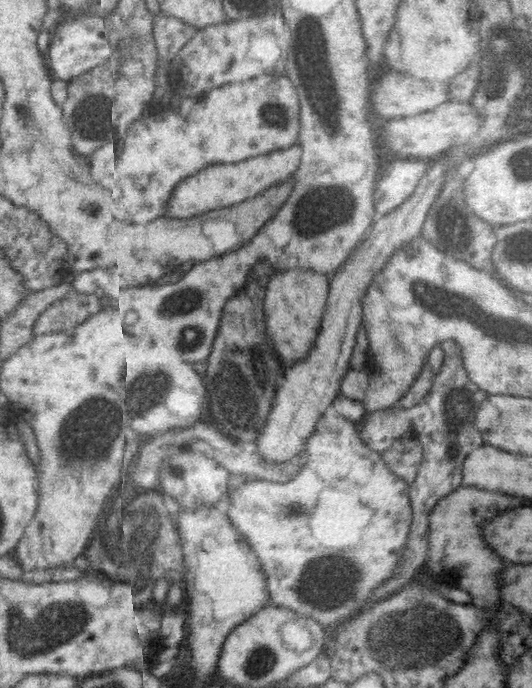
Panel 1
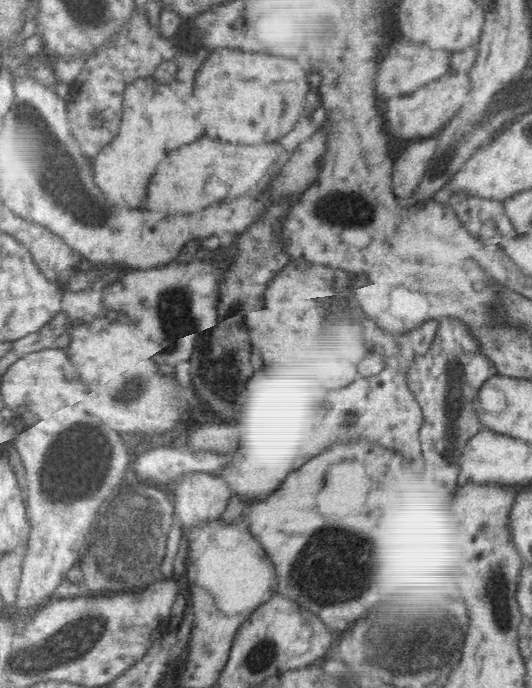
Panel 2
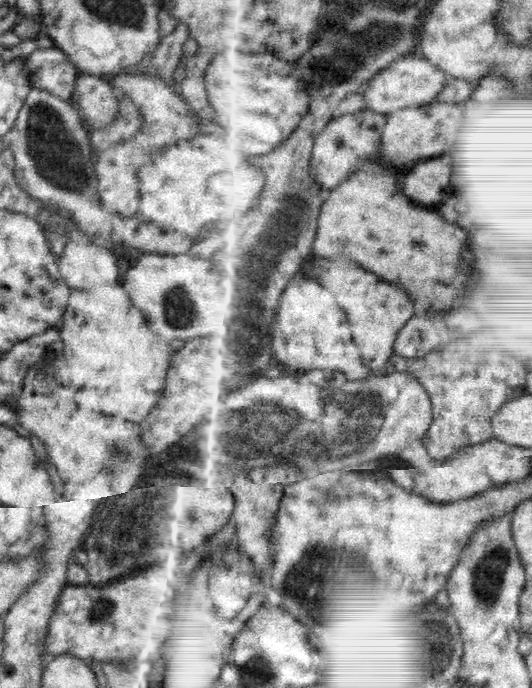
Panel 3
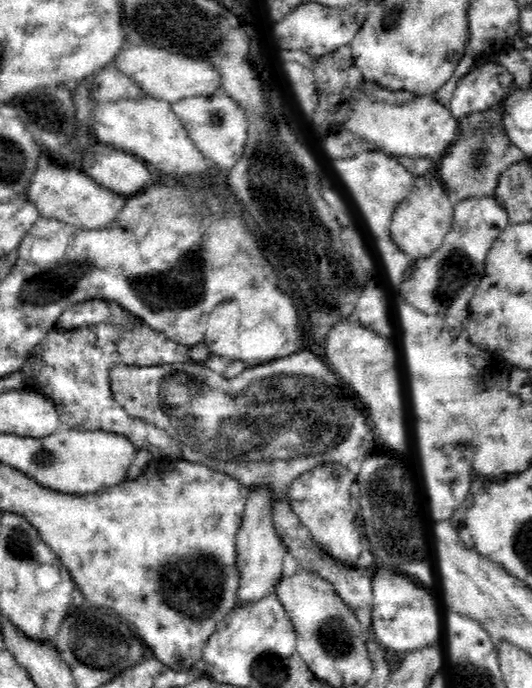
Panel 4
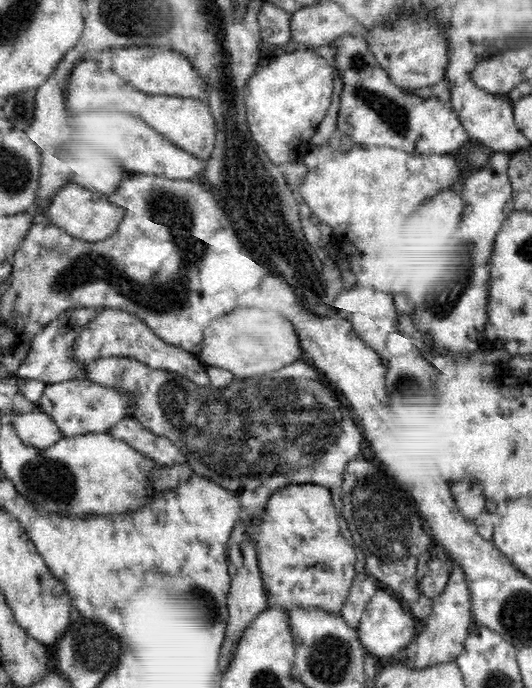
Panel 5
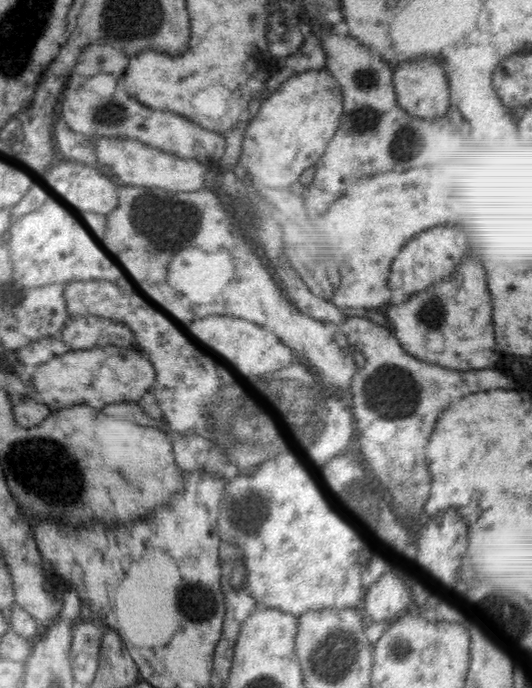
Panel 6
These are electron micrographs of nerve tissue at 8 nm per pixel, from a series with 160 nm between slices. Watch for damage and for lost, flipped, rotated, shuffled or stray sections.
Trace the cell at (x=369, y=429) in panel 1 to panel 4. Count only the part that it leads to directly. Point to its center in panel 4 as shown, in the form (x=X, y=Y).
(x=71, y=366)

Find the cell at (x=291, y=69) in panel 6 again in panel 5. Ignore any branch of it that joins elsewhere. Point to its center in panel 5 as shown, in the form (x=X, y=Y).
(x=322, y=24)

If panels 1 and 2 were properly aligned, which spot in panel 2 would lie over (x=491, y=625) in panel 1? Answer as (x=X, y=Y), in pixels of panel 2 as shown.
(x=489, y=622)

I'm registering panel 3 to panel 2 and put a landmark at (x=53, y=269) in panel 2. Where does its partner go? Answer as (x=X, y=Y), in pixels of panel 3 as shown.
(x=54, y=253)

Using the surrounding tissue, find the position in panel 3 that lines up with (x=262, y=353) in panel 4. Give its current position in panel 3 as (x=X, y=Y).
(x=298, y=364)

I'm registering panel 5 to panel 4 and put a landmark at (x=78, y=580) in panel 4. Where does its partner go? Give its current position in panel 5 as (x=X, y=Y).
(x=79, y=588)

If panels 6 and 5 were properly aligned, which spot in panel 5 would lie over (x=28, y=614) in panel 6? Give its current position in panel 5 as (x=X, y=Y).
(x=20, y=627)

